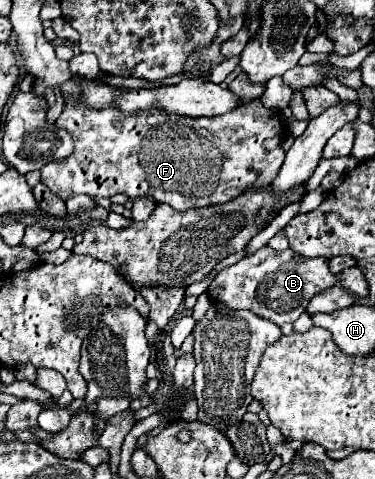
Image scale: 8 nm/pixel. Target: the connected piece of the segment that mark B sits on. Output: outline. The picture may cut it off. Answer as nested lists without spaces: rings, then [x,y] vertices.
[[[261,247],[257,253],[241,259],[239,263],[225,267],[209,287],[209,297],[231,309],[251,309],[263,319],[277,325],[293,323],[301,313],[307,311],[307,303],[327,287],[333,287],[337,277],[329,271],[327,259],[307,259],[295,251],[273,251]]]

